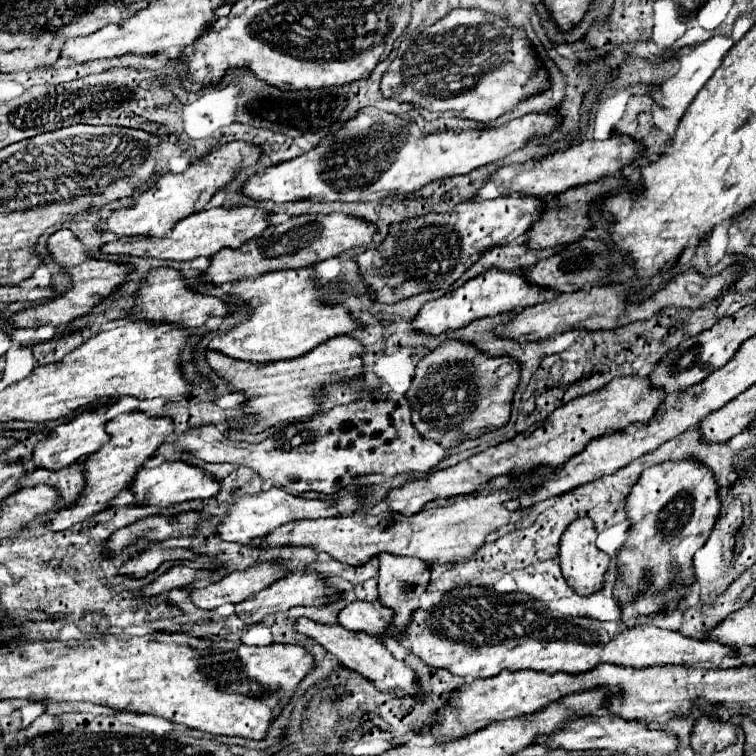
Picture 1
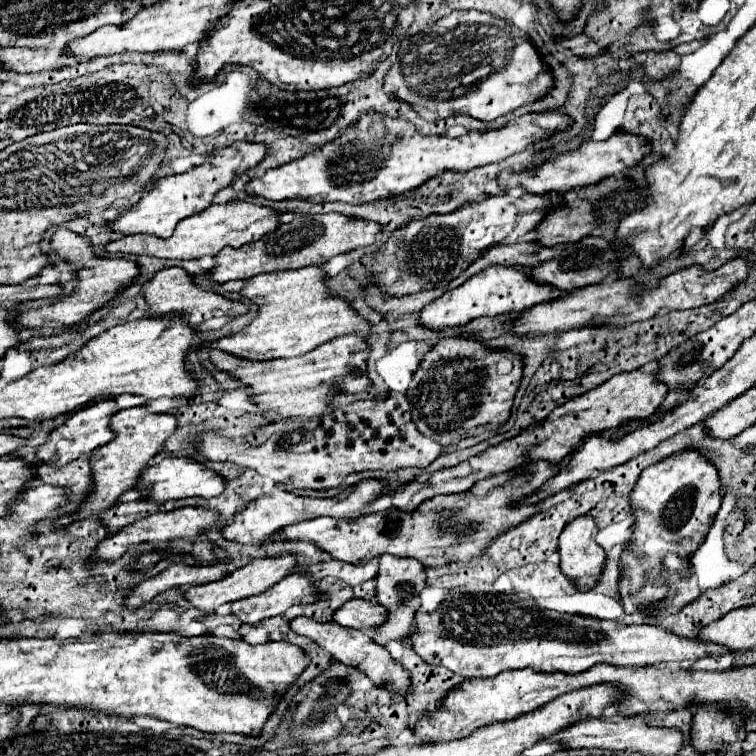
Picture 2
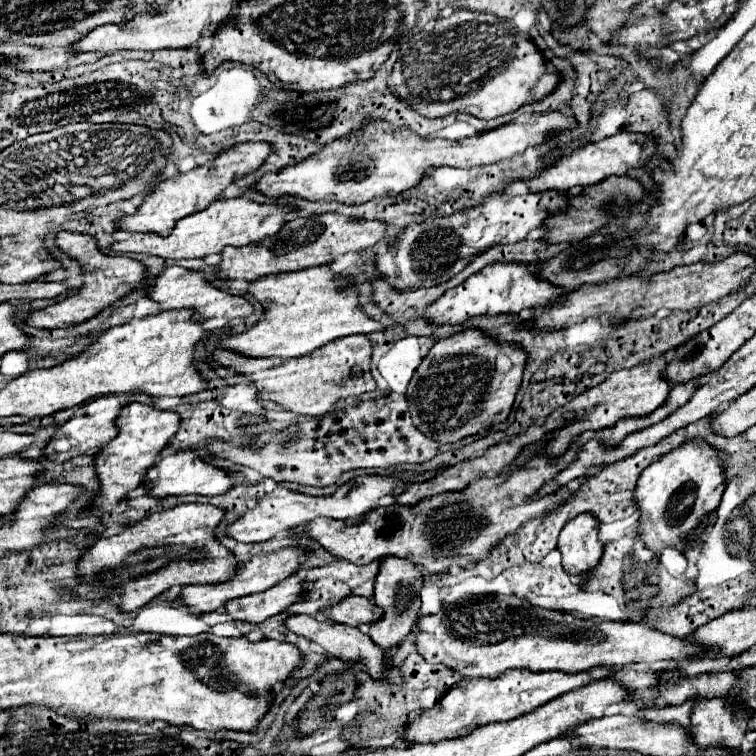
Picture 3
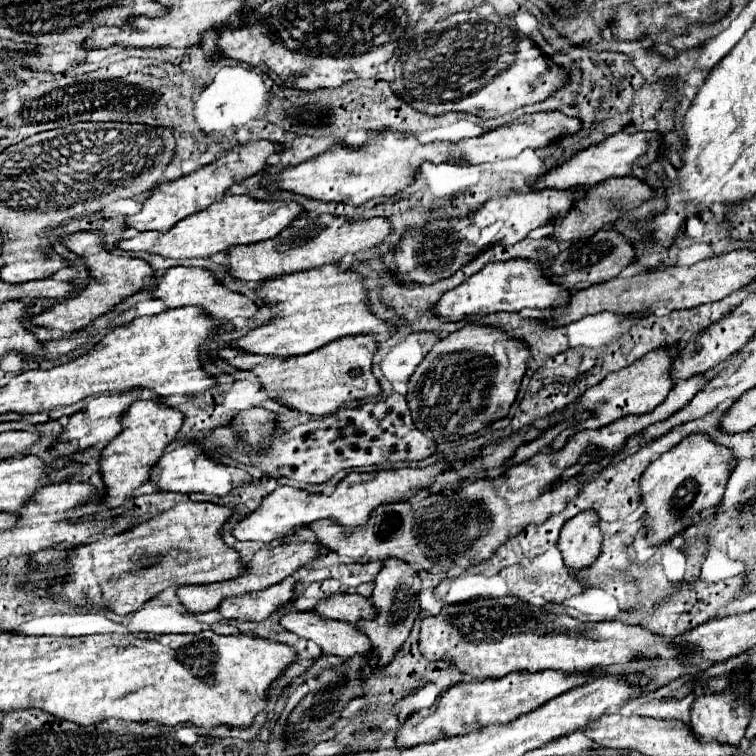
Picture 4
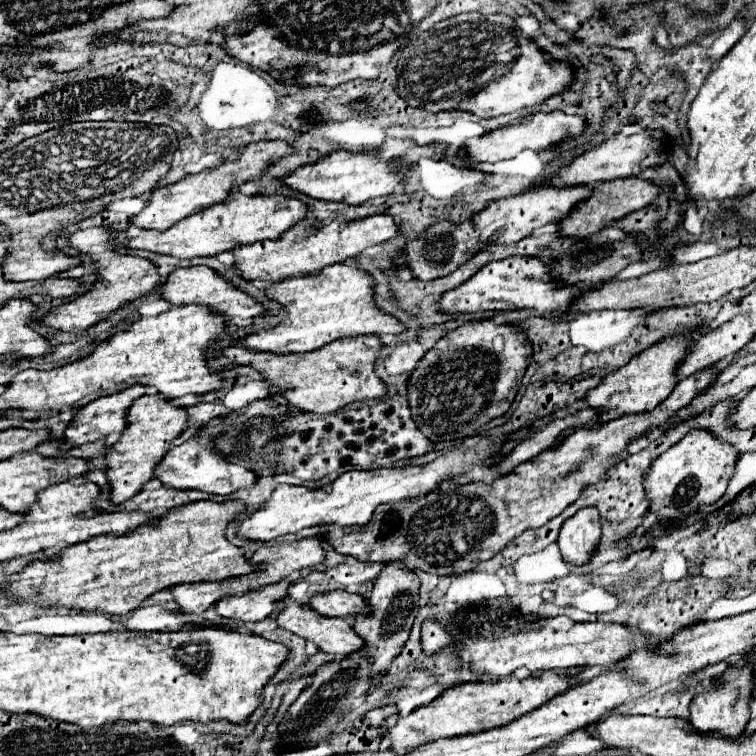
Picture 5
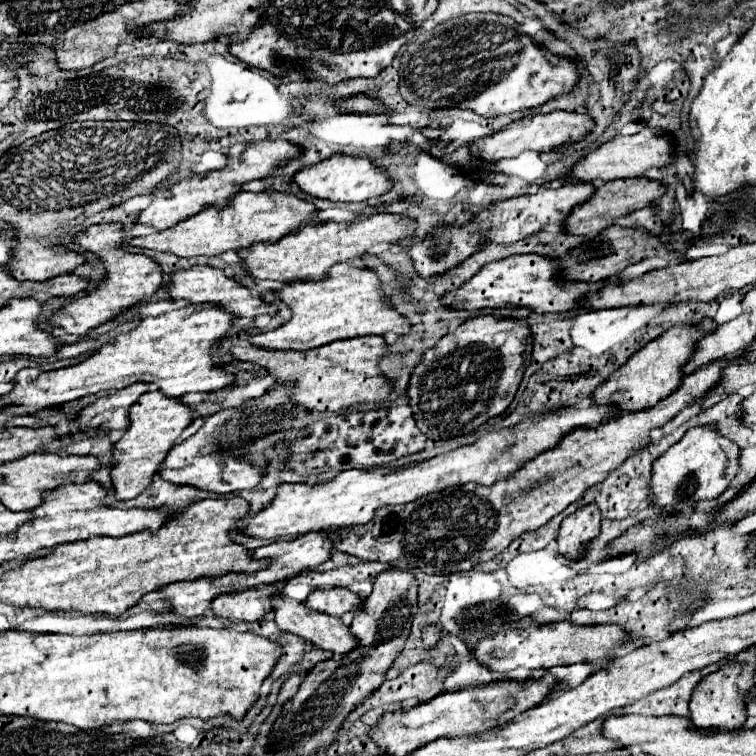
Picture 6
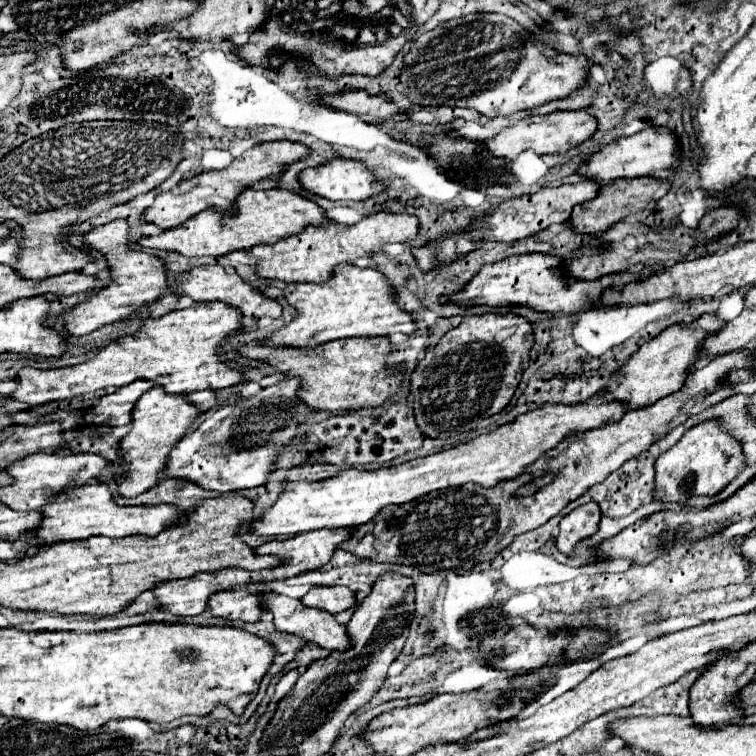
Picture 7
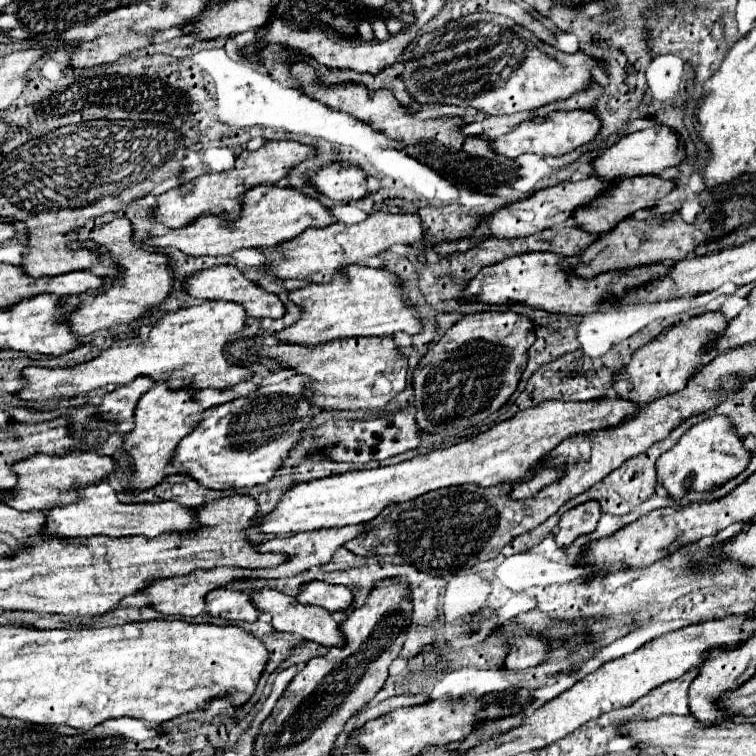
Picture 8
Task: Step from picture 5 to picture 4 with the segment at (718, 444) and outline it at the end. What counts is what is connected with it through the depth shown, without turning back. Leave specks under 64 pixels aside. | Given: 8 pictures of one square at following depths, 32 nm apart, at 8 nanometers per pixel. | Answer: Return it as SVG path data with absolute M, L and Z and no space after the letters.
M690 434L680 444L664 452L658 460L654 460L644 478L640 478L642 500L646 506L646 514L652 522L646 526L646 538L652 546L672 538L676 532L690 526L690 518L704 508L716 506L726 490L726 482L730 478L734 466L734 452L728 446L716 444L706 434Z

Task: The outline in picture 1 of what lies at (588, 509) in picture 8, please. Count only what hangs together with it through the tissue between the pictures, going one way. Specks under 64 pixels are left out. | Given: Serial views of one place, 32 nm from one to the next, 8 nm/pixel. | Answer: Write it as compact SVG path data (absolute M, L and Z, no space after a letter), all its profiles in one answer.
M580 518L574 520L562 534L560 538L560 568L568 584L578 592L578 594L592 594L596 592L602 582L604 582L604 572L608 568L608 554L596 548L596 526L592 524L590 518Z

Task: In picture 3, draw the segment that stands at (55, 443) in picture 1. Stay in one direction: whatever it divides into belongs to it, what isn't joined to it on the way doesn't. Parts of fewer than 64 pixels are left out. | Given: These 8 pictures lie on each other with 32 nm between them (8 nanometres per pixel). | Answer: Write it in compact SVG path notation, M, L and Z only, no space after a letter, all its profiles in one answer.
M112 394L112 396L100 396L100 398L94 398L94 400L86 402L82 408L76 410L76 414L66 424L60 426L60 430L48 442L44 454L50 456L54 462L64 462L64 460L70 460L70 458L74 458L78 454L94 450L96 446L108 444L118 434L116 418L118 418L118 414L120 414L122 408L124 406L118 402L116 394Z

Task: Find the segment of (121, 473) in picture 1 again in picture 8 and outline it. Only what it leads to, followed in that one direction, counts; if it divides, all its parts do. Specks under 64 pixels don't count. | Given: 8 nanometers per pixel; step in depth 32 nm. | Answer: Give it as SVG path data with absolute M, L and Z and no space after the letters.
M156 384L148 394L144 394L138 400L134 412L136 426L124 440L124 448L134 458L134 482L132 482L134 492L152 488L166 478L166 468L170 466L174 450L178 448L180 440L188 436L202 422L204 408L194 398L194 392L196 390L192 390L192 386L172 390L168 388L168 384Z

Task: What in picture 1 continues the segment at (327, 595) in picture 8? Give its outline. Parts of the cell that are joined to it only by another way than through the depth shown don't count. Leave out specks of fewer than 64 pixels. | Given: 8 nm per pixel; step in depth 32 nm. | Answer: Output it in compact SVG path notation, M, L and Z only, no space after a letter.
M354 600L344 610L338 612L338 624L356 632L382 634L384 628L390 624L390 620L392 610L382 606L378 600L374 602Z

